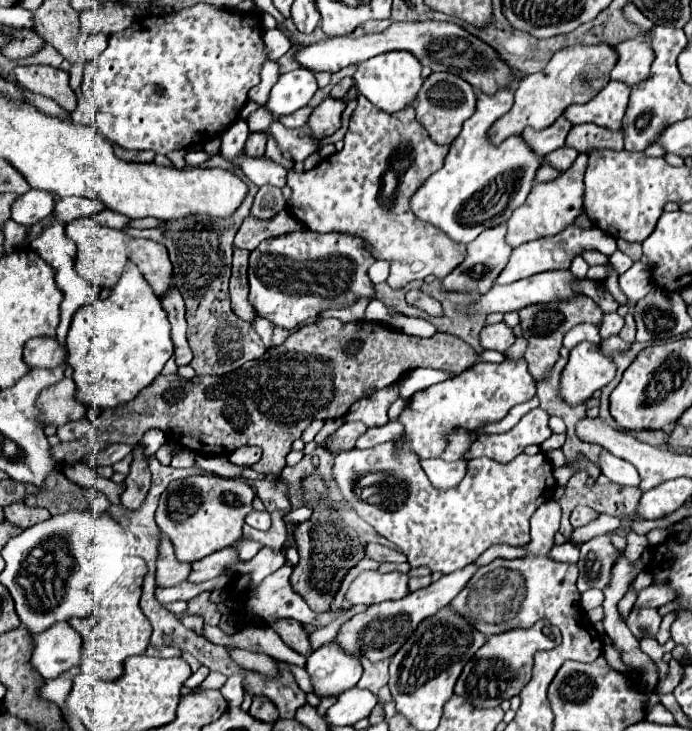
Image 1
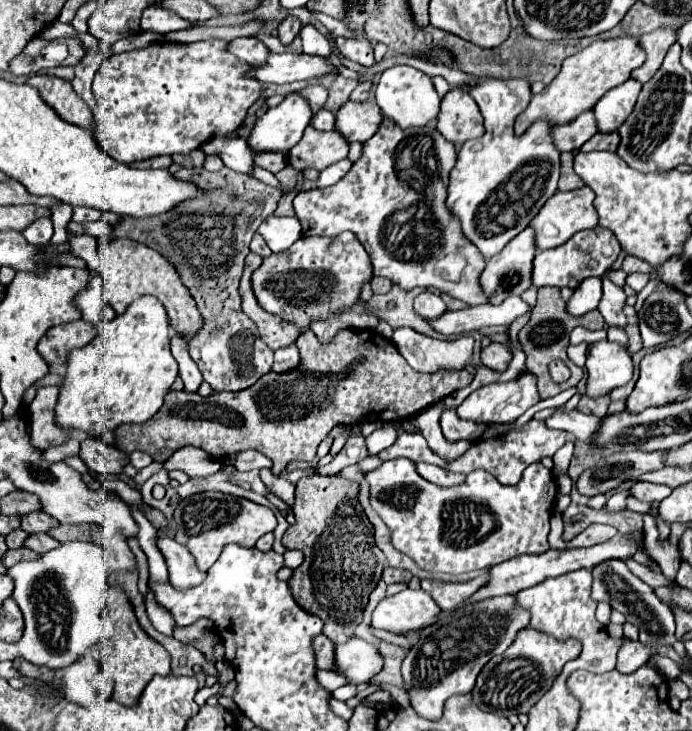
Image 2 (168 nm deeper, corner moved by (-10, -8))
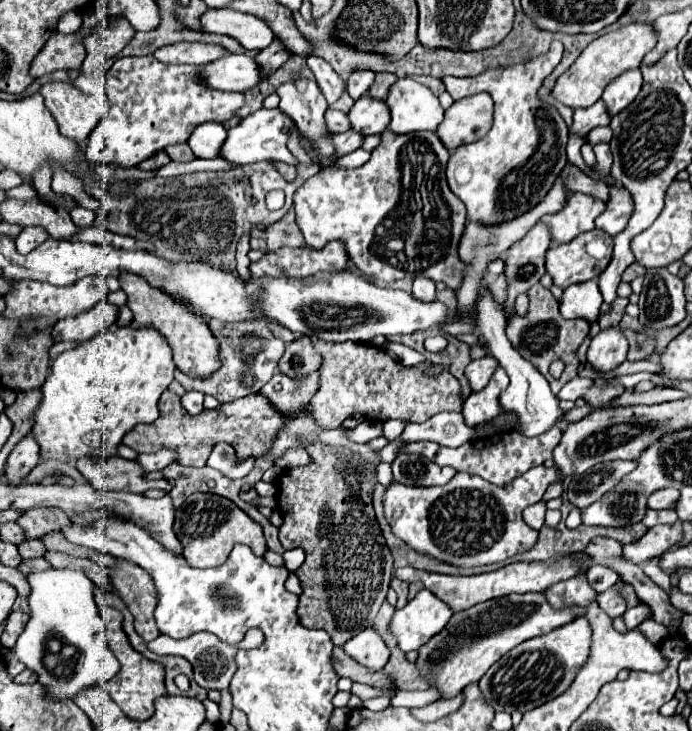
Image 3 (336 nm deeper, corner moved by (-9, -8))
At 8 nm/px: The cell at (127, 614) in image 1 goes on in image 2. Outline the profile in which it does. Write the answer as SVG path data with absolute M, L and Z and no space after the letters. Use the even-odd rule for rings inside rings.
M110 589L110 619L116 627L116 635L106 641L106 645L96 645L92 649L94 659L100 663L104 671L108 671L114 679L114 695L112 699L122 705L136 705L142 689L152 681L154 675L170 675L170 655L162 645L150 639L138 625L132 605L120 589Z

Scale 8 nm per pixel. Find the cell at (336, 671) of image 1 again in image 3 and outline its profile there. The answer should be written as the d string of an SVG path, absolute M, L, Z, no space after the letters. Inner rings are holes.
M365 629L359 635L355 635L345 647L343 651L355 659L359 665L371 669L371 671L381 671L389 659L389 649L383 643L383 639L373 631L373 629Z

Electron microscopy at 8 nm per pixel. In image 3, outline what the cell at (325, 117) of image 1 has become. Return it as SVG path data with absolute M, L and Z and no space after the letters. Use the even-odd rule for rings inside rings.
M363 95L353 103L347 113L347 119L351 123L351 129L355 129L357 133L379 135L389 125L389 107L379 99Z

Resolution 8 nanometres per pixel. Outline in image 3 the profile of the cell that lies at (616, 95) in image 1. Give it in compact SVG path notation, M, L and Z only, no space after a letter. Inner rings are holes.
M639 69L625 71L621 77L613 79L605 87L603 97L601 97L605 101L609 115L615 117L617 113L621 113L637 97L637 93L641 91L641 85L643 85L643 77L641 77Z

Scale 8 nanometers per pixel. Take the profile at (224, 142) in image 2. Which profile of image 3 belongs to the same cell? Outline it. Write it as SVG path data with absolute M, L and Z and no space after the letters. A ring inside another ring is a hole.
M205 123L189 137L189 147L199 159L215 159L221 153L221 145L227 139L227 129L217 123Z

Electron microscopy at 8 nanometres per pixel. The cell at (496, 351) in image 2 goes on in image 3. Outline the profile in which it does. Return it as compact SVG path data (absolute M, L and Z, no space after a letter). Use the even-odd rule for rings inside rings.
M485 355L481 359L471 361L469 367L465 369L465 375L467 375L469 383L471 383L471 389L473 391L479 391L481 387L485 387L497 367L499 367L499 363L495 361L493 355Z

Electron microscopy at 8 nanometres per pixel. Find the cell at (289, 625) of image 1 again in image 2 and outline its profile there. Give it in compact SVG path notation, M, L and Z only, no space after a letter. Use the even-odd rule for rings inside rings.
M318 635L314 639L314 651L316 651L318 669L334 671L334 643L326 635Z

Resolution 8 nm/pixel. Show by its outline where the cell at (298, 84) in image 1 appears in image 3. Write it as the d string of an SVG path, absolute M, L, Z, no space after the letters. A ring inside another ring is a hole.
M279 107L275 109L261 109L251 115L247 115L237 127L229 129L229 137L225 145L221 147L221 157L227 161L233 161L237 165L257 163L257 161L285 161L289 165L297 165L297 159L287 149L287 141L291 137L291 131L295 131L295 123L289 115L285 115Z

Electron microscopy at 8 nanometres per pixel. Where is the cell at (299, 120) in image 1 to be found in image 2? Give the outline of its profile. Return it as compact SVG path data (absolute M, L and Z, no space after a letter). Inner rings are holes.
M320 109L316 113L316 117L312 119L312 127L320 129L320 131L332 131L334 123L336 123L336 115L332 111L326 111L326 109Z

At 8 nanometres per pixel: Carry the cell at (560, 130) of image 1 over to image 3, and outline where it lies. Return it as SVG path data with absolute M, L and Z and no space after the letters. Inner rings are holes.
M597 101L595 105L591 105L587 109L575 109L573 125L569 127L569 133L575 133L581 139L585 139L591 129L601 127L601 125L609 125L609 121L611 121L611 117L609 117L603 101Z

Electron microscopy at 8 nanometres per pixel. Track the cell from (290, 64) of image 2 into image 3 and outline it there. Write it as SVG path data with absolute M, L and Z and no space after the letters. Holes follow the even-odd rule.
M229 55L217 63L207 63L201 77L205 77L215 89L247 91L263 81L263 69L253 57Z

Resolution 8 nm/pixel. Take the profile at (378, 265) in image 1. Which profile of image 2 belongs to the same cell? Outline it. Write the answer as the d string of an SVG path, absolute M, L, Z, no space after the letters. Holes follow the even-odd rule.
M375 276L370 283L374 294L386 294L392 287L392 282L385 277Z

